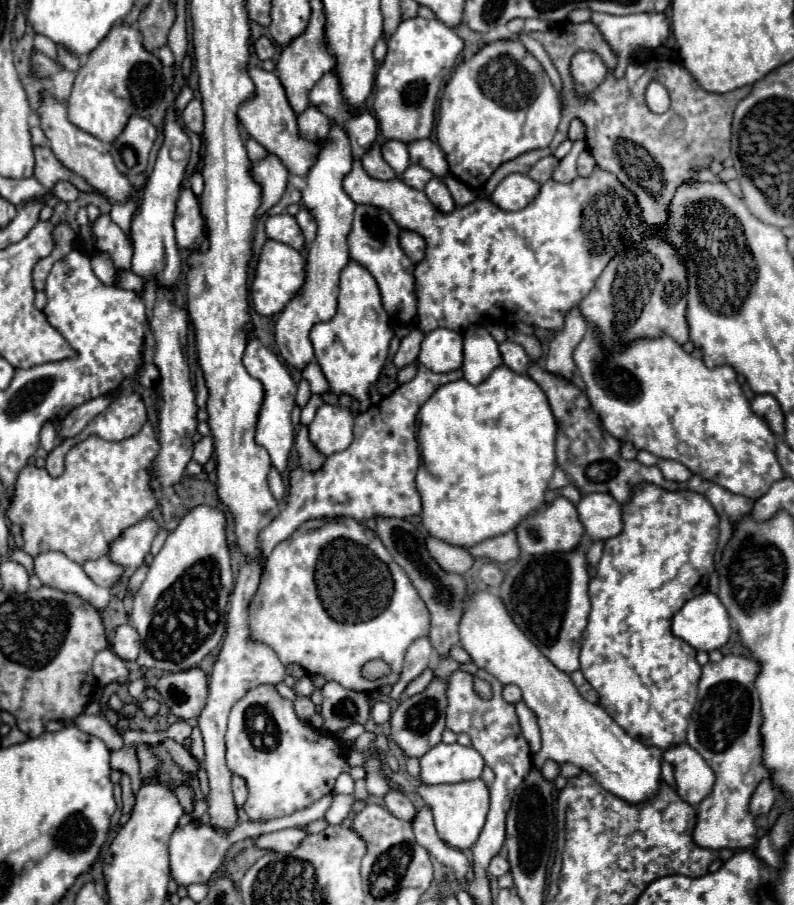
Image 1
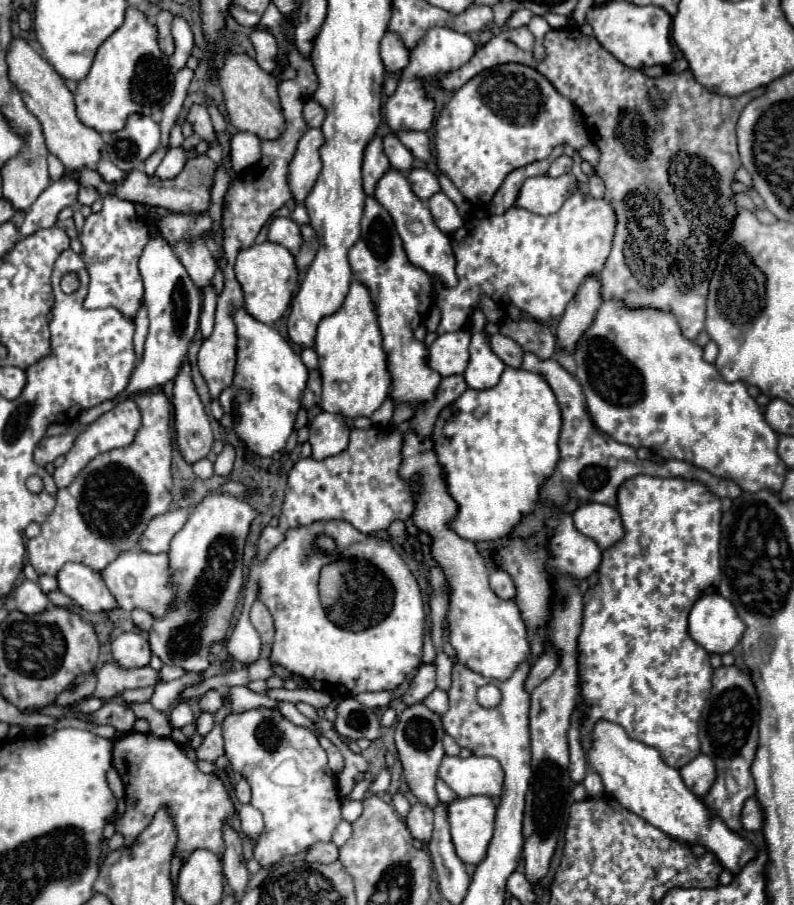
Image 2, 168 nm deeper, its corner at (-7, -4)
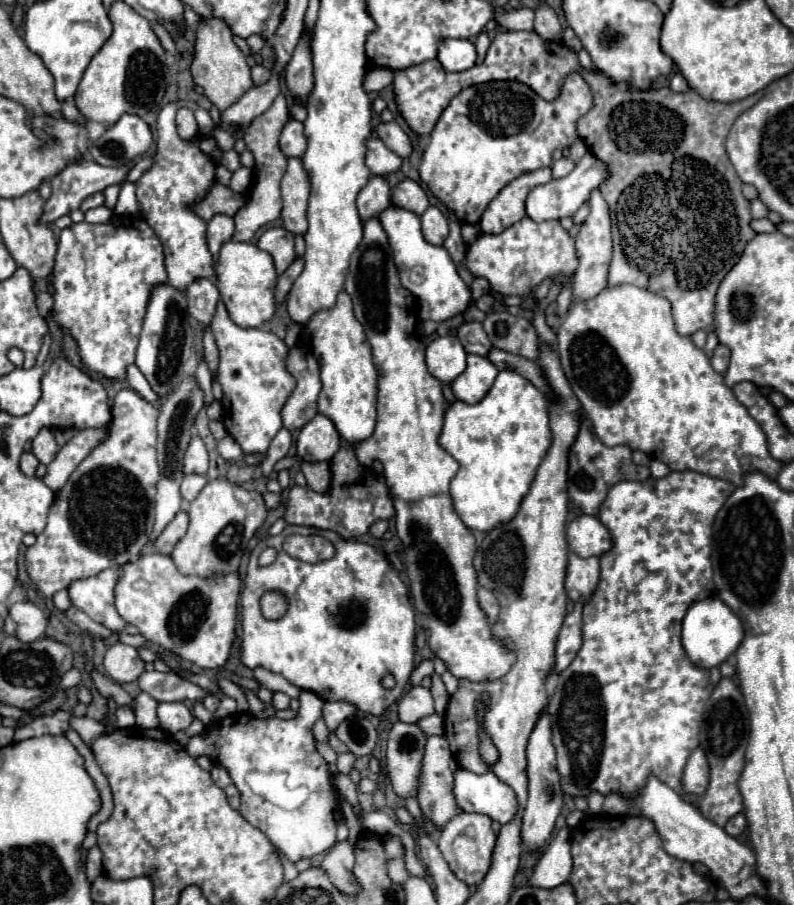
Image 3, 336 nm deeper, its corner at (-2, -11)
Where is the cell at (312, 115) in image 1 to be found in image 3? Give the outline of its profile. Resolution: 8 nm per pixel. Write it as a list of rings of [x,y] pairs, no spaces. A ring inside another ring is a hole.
[[[300,157],[288,159],[288,169],[282,177],[282,219],[290,233],[304,235],[306,231],[306,205],[310,197],[310,175]]]

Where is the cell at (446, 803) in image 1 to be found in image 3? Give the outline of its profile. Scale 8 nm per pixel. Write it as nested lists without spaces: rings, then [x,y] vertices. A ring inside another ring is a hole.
[[[458,813],[450,823],[444,827],[444,831],[438,837],[438,847],[450,865],[452,873],[462,879],[466,885],[478,885],[488,867],[490,867],[490,855],[494,849],[496,833],[492,829],[492,819],[482,813]]]

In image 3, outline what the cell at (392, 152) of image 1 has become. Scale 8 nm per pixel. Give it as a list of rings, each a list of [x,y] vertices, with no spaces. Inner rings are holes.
[[[378,137],[368,139],[366,143],[368,153],[366,153],[366,165],[374,175],[388,175],[394,173],[402,167],[402,157],[392,153]]]

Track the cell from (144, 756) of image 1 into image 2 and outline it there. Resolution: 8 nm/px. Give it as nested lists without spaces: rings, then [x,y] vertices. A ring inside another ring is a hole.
[[[151,732],[123,734],[121,738],[113,740],[113,768],[119,772],[125,786],[125,814],[115,820],[115,830],[125,838],[125,848],[129,848],[151,824],[159,808],[167,808],[177,828],[177,844],[173,856],[179,856],[185,862],[193,850],[205,848],[223,858],[223,820],[235,812],[235,820],[231,820],[231,824],[239,828],[239,836],[243,840],[243,856],[245,860],[253,856],[255,840],[241,832],[239,814],[233,800],[229,798],[225,782],[215,774],[203,774],[187,756],[185,748],[171,738],[159,738]]]

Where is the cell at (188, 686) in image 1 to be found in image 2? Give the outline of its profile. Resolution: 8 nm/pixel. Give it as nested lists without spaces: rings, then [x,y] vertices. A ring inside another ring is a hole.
[[[209,690],[207,694],[203,694],[201,702],[199,702],[201,710],[211,712],[211,714],[215,714],[221,708],[221,704],[223,704],[223,698],[221,698],[221,692],[217,692],[217,690]]]

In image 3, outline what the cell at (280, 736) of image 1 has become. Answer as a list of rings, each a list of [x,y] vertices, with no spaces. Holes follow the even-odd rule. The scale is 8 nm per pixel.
[[[303,690],[298,697],[300,707],[296,719],[258,719],[248,713],[244,715],[228,715],[214,725],[206,727],[206,737],[192,737],[186,751],[192,757],[202,755],[202,751],[218,765],[222,765],[228,775],[232,777],[234,785],[238,787],[242,795],[242,805],[240,805],[240,815],[260,829],[270,843],[290,861],[300,861],[306,857],[314,857],[318,853],[328,851],[337,842],[336,832],[343,815],[336,811],[340,808],[340,803],[336,799],[334,787],[332,787],[332,775],[328,773],[328,763],[324,757],[316,751],[314,747],[314,735],[312,735],[312,725],[322,717],[322,707],[324,701],[314,695],[312,691]],[[306,709],[306,713],[302,713]],[[210,743],[210,745],[202,745]],[[250,771],[282,771],[288,773],[288,783],[298,783],[300,787],[308,789],[306,801],[296,807],[296,809],[282,809],[264,797],[256,795],[248,785],[246,785],[246,775]]]

